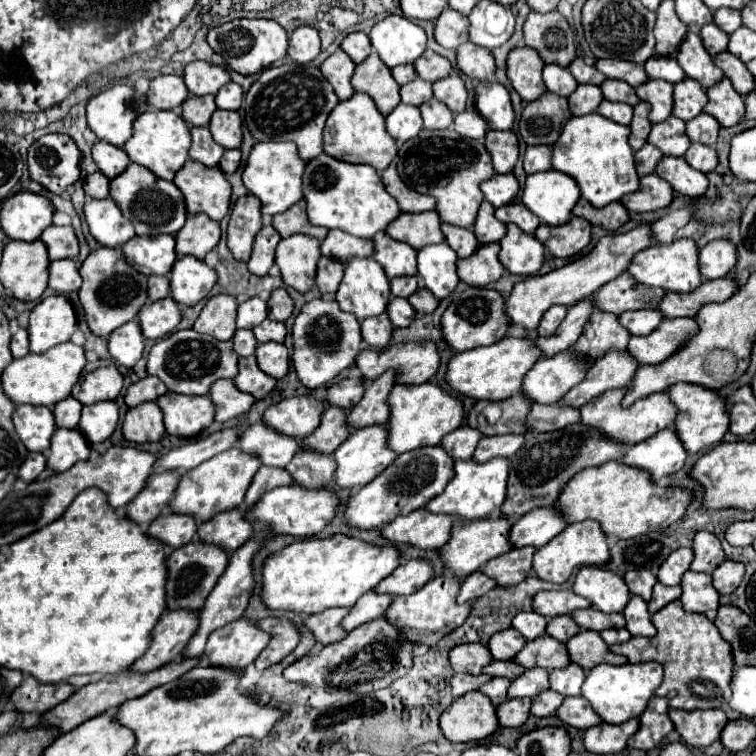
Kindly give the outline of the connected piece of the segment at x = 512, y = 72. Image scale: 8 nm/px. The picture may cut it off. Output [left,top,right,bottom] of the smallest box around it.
[506,47,546,103]

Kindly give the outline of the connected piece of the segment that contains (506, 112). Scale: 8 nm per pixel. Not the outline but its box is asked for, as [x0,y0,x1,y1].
[476,83,514,131]

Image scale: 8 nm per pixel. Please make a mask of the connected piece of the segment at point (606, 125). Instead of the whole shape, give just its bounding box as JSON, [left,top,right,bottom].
[552,113,638,207]

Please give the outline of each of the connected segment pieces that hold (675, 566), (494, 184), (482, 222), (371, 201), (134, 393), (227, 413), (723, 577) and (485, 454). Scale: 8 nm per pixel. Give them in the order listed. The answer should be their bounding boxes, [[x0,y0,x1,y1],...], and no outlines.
[[656,547,694,585],[480,173,518,205],[474,201,506,245],[302,153,400,239],[124,377,168,407],[208,379,256,423],[712,559,744,593],[474,435,524,463]]

